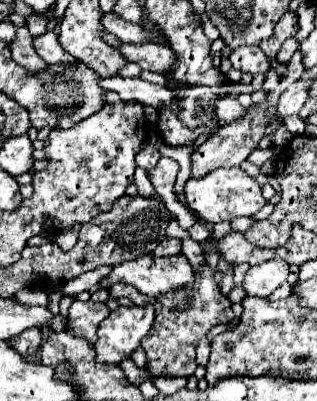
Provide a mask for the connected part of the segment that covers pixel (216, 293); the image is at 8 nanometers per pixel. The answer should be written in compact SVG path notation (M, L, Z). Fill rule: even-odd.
M204 265L196 273L196 283L192 289L174 289L162 297L152 299L156 307L156 319L150 333L142 339L142 349L148 357L148 373L152 375L172 375L190 377L196 371L196 345L208 331L220 323L230 323L234 319L230 301L220 293L214 271Z

